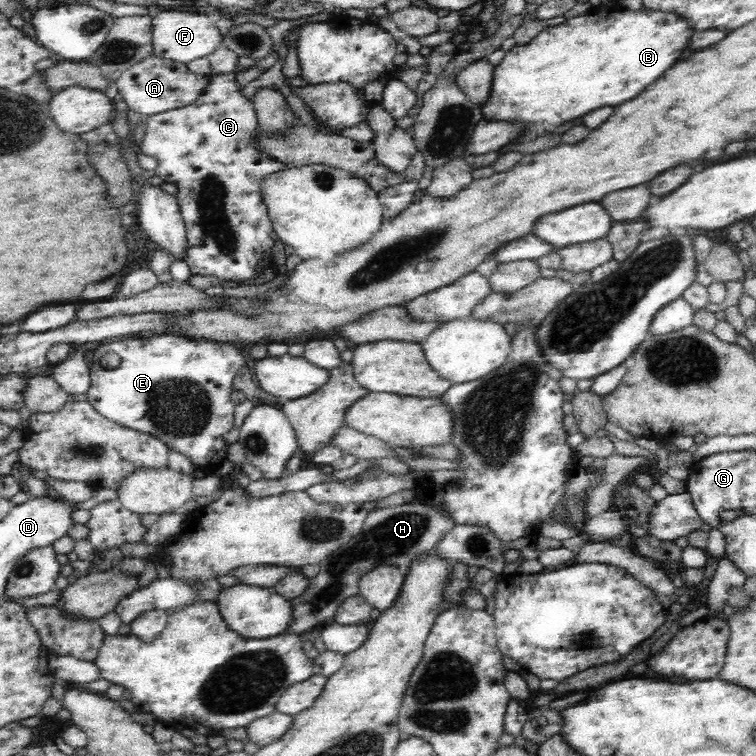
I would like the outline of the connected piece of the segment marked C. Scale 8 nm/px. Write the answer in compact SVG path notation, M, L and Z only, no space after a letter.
M237 72L216 75L206 94L194 104L148 117L148 134L141 152L158 157L157 181L172 182L179 190L175 197L184 223L184 248L179 258L188 263L194 275L244 283L274 264L270 250L277 238L270 227L266 207L260 203L258 178L282 168L283 162L249 144L251 133L258 125L257 114L252 102L237 89L236 76Z

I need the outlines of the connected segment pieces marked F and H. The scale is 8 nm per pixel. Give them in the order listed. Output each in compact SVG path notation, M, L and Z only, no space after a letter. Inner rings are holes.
M166 10L160 11L151 22L153 56L190 63L192 60L206 57L221 46L221 37L215 26L215 16L206 16L192 11Z
M407 503L402 506L378 508L369 512L359 535L340 549L334 550L319 566L319 572L309 579L304 594L293 599L294 624L288 633L302 634L318 624L335 618L338 606L347 598L359 594L360 579L375 568L392 565L404 574L418 559L431 554L436 542L454 523L421 503Z

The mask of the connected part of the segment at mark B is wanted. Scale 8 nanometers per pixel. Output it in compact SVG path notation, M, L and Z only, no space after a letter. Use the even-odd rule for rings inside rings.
M602 8L602 14L591 13L589 10L582 16L566 19L565 23L558 24L558 26L548 26L544 32L538 34L530 44L526 46L515 46L511 51L506 54L502 64L495 69L494 81L492 85L492 92L488 102L483 106L483 118L488 120L529 120L532 125L532 132L530 135L524 136L520 142L528 142L534 140L537 136L548 135L554 133L560 122L566 122L566 120L572 120L572 118L580 118L584 114L588 114L590 110L600 108L601 106L616 106L616 104L622 104L626 100L632 100L634 96L638 96L648 84L656 82L658 78L664 76L666 70L670 70L676 65L676 62L680 62L682 58L686 58L690 52L690 40L694 36L694 32L698 29L694 27L694 23L686 16L682 16L674 12L652 11L648 8L640 8L640 10L625 10L625 8L616 8L615 10L606 10Z

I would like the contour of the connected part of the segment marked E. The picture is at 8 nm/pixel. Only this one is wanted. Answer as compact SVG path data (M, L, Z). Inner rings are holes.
M154 335L103 342L91 352L91 356L92 382L87 400L100 414L122 426L148 432L165 440L171 448L191 458L196 467L204 468L207 475L222 471L228 446L222 436L234 428L236 418L236 404L230 400L232 380L246 365L246 356L240 347L208 341L196 342L172 335Z

